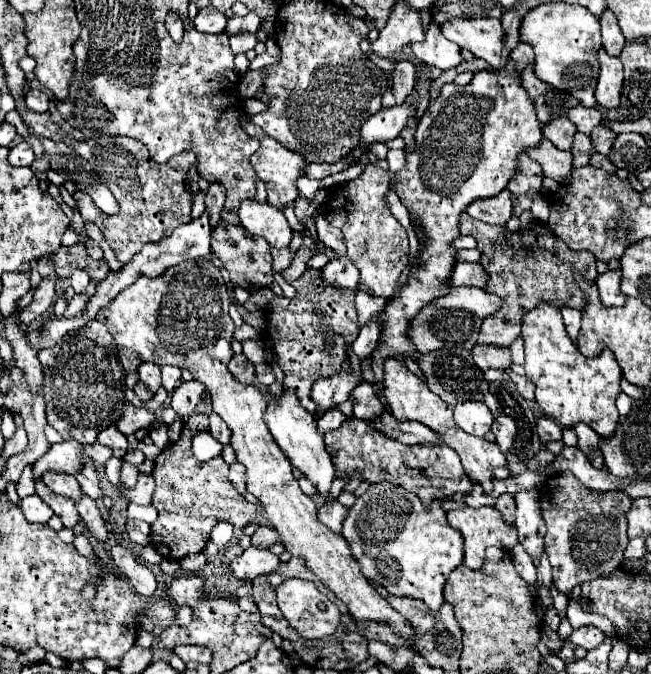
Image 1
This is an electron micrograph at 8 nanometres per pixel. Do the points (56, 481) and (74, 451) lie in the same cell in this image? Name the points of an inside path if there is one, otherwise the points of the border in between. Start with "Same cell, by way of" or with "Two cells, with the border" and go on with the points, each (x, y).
Two cells, with the border (41, 479), (41, 477), (45, 473), (48, 473), (49, 471), (60, 471), (66, 474), (71, 474), (72, 476), (76, 477)

